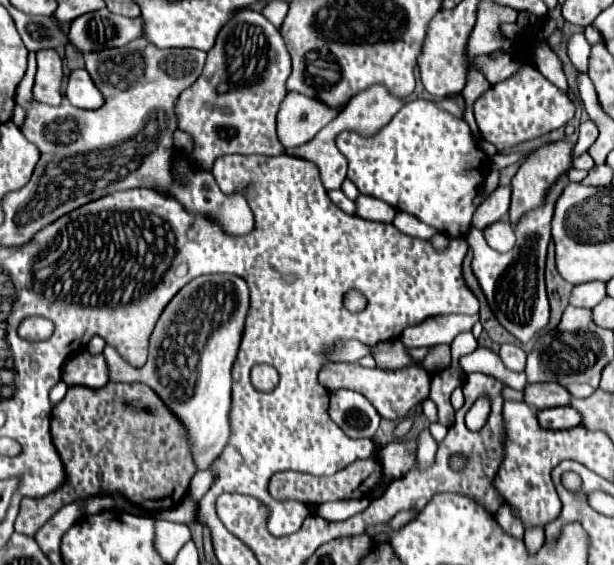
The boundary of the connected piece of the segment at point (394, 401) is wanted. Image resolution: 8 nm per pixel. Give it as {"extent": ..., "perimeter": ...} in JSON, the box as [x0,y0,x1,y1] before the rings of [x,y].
{"extent":[318,363,432,419],"perimeter":[[[326,363],[324,369],[320,369],[318,379],[329,392],[338,389],[348,389],[362,393],[374,405],[378,415],[384,417],[384,419],[402,419],[402,417],[406,417],[414,405],[418,405],[424,399],[428,399],[430,381],[432,381],[430,373],[418,363],[408,365],[404,369],[396,369],[396,371],[366,369],[360,363]]]}

